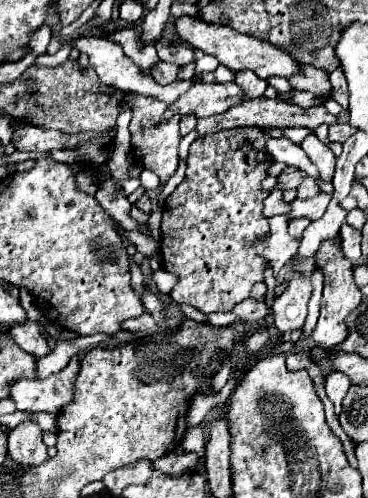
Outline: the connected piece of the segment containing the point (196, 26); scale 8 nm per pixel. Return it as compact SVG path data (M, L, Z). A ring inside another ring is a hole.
M179 17L175 21L175 31L177 31L177 37L187 41L193 49L199 49L207 55L213 55L221 65L229 67L231 71L241 71L241 69L251 69L257 77L261 79L269 79L269 77L293 77L301 71L301 65L283 49L271 45L271 43L265 43L257 37L251 37L251 35L243 35L243 33L237 33L233 31L231 27L223 27L223 25L213 25L213 23L205 23L201 19L195 19L195 17Z

